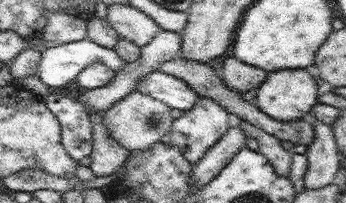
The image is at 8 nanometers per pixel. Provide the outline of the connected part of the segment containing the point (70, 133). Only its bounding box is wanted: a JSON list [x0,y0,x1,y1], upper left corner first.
[43,93,93,162]

